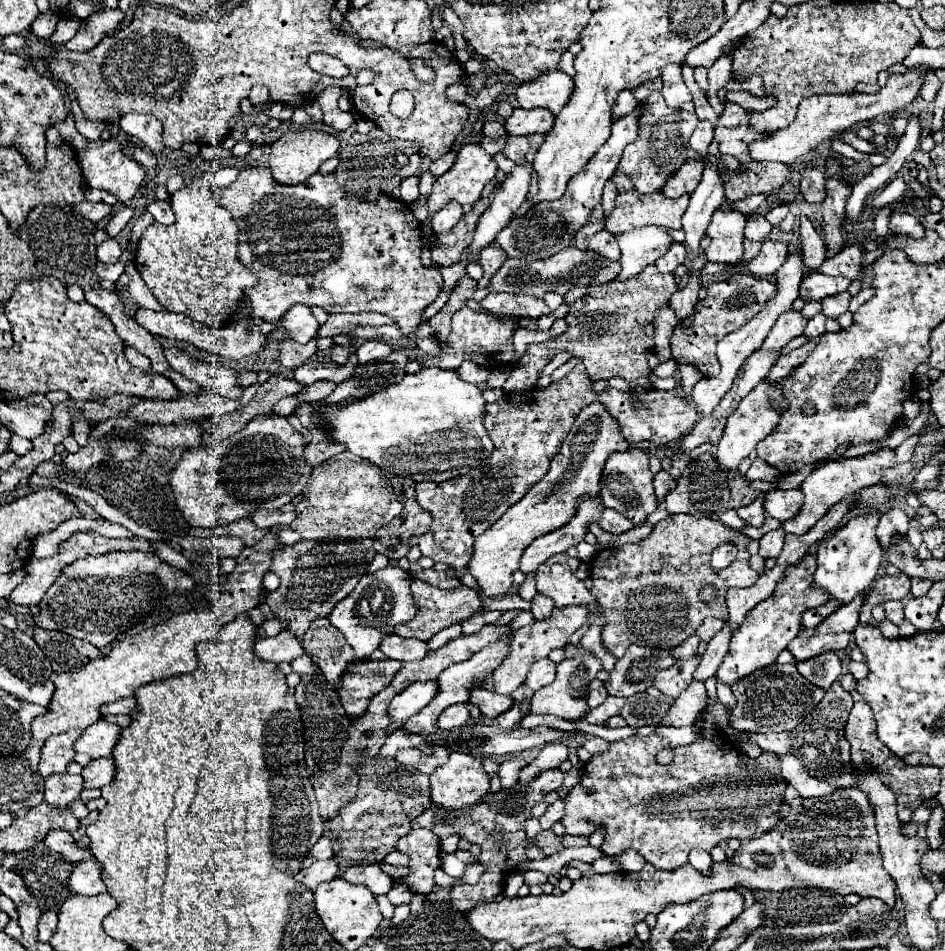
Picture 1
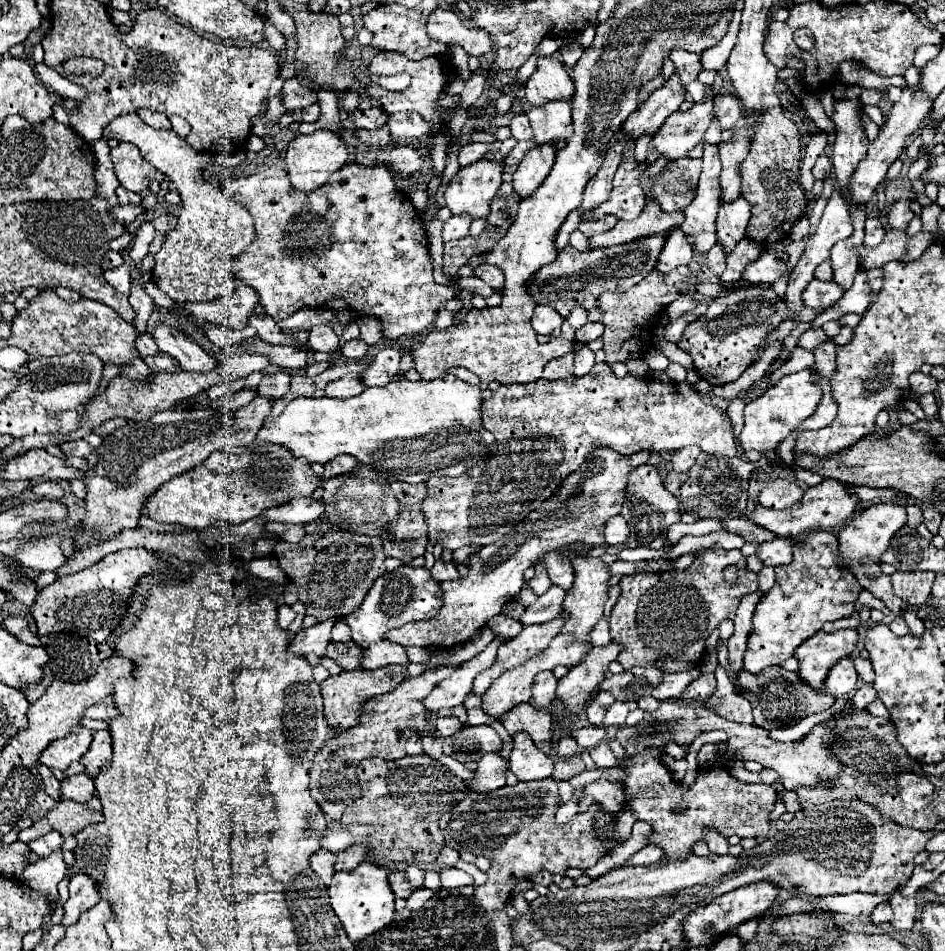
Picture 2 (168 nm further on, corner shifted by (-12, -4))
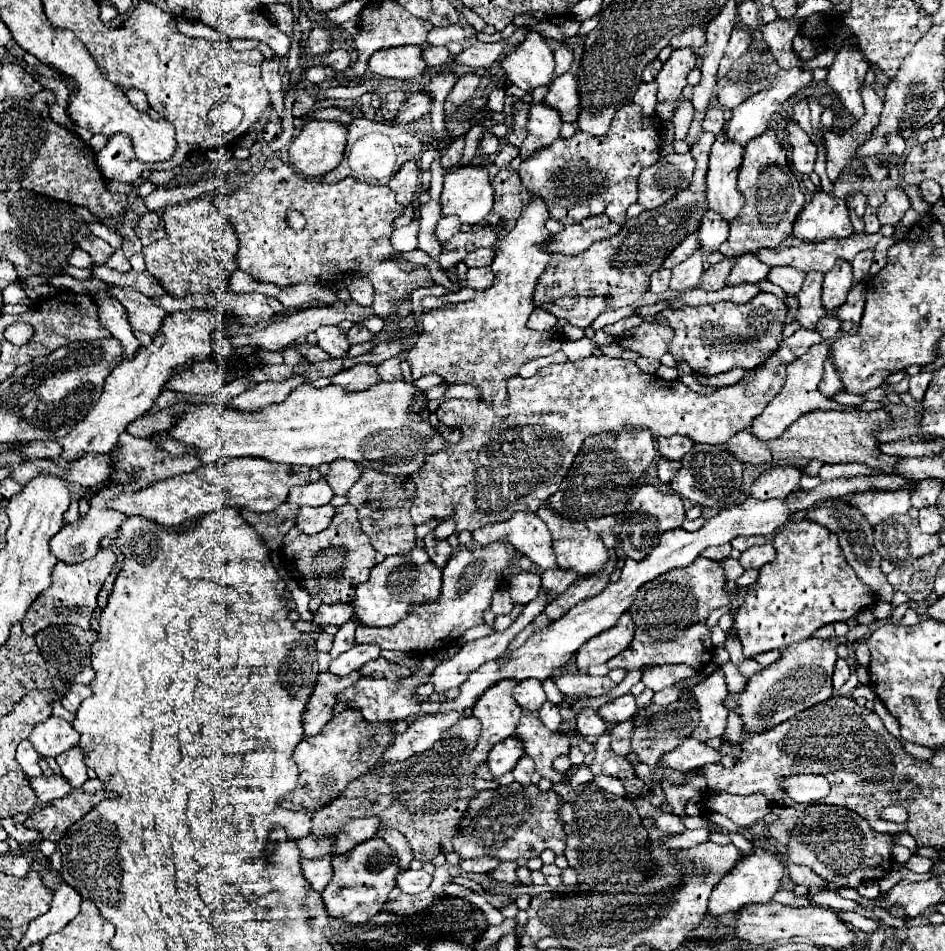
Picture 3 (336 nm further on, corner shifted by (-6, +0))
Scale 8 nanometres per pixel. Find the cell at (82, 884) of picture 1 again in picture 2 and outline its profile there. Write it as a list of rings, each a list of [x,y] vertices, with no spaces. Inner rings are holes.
[[[86,874],[72,876],[68,888],[70,888],[70,898],[64,904],[62,926],[72,926],[74,922],[78,922],[78,916],[84,910],[90,910],[100,900],[96,882],[92,878],[88,878]]]

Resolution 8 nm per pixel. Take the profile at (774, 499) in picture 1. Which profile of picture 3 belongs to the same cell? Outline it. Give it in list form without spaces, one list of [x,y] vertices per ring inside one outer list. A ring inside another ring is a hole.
[[[792,464],[774,466],[764,470],[750,488],[750,496],[754,498],[786,498],[792,494],[792,490],[798,488],[800,482],[800,470]]]

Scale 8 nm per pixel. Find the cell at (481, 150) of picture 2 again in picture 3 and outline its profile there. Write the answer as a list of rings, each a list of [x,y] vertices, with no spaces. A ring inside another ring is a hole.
[[[484,132],[482,140],[480,140],[480,148],[484,150],[484,154],[494,154],[494,152],[498,152],[498,146],[500,146],[500,140],[498,140],[494,134]]]

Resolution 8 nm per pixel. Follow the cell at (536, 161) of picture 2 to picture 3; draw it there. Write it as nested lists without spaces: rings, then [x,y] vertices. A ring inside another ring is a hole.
[[[544,104],[532,106],[528,118],[528,136],[520,146],[520,158],[526,160],[544,146],[550,146],[560,136],[560,126],[562,122],[556,110],[548,110]]]

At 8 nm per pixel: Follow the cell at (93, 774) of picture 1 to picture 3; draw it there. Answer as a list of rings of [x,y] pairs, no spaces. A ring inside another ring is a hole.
[[[40,776],[40,778],[30,780],[30,784],[36,790],[38,800],[44,802],[44,804],[54,802],[56,798],[64,798],[64,796],[68,796],[74,790],[72,784],[66,778],[62,778],[62,776],[48,776],[48,778]]]

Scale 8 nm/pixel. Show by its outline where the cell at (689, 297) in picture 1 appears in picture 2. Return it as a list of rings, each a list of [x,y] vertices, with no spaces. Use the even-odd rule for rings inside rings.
[[[716,246],[706,254],[706,260],[708,260],[708,268],[714,272],[714,274],[722,274],[724,268],[726,268],[726,254],[722,254],[722,246]]]

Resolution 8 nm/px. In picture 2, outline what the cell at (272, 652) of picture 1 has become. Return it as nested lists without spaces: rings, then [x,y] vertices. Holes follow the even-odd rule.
[[[328,618],[326,622],[318,622],[312,628],[302,630],[300,634],[296,634],[296,638],[292,640],[290,650],[294,654],[318,654],[318,656],[326,656],[326,646],[330,642],[330,632],[334,628],[334,624],[338,624],[340,618]]]

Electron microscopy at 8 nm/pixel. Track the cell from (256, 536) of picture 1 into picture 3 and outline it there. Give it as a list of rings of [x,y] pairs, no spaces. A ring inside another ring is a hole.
[[[330,504],[318,506],[318,508],[304,506],[304,508],[298,510],[296,528],[300,528],[302,534],[318,534],[330,524],[334,512],[336,512],[336,508],[332,508]]]

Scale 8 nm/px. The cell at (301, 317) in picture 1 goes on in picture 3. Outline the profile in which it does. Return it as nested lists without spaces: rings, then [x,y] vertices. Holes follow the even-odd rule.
[[[320,326],[316,330],[316,336],[318,336],[318,346],[332,358],[342,358],[350,346],[346,334],[338,326]]]

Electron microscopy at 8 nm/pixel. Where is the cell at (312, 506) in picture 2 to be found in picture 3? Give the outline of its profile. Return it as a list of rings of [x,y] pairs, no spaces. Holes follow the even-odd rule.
[[[324,478],[318,482],[310,482],[306,486],[294,486],[286,498],[288,504],[294,506],[324,506],[332,500],[334,492]]]

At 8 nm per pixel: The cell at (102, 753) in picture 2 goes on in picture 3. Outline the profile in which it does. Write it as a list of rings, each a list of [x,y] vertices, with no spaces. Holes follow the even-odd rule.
[[[74,746],[72,750],[66,750],[64,754],[60,754],[56,758],[56,762],[58,762],[64,778],[68,778],[68,782],[72,782],[74,788],[80,788],[88,780],[88,776],[86,776],[88,768],[84,764],[84,752],[78,746]]]

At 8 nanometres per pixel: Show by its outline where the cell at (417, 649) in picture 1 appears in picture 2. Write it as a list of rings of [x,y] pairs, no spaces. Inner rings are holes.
[[[382,640],[376,642],[374,646],[368,646],[366,650],[362,650],[362,670],[378,670],[384,666],[392,666],[392,664],[404,664],[408,666],[408,658],[406,658],[406,648],[402,648],[400,644]]]

